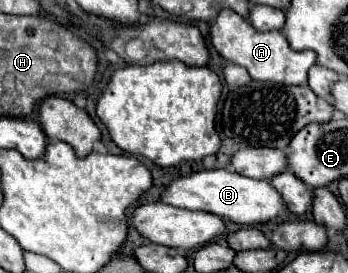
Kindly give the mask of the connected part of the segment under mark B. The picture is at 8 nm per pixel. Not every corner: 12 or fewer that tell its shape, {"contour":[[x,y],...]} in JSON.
{"contour":[[203,170],[163,202],[243,226],[289,212],[269,180]]}

